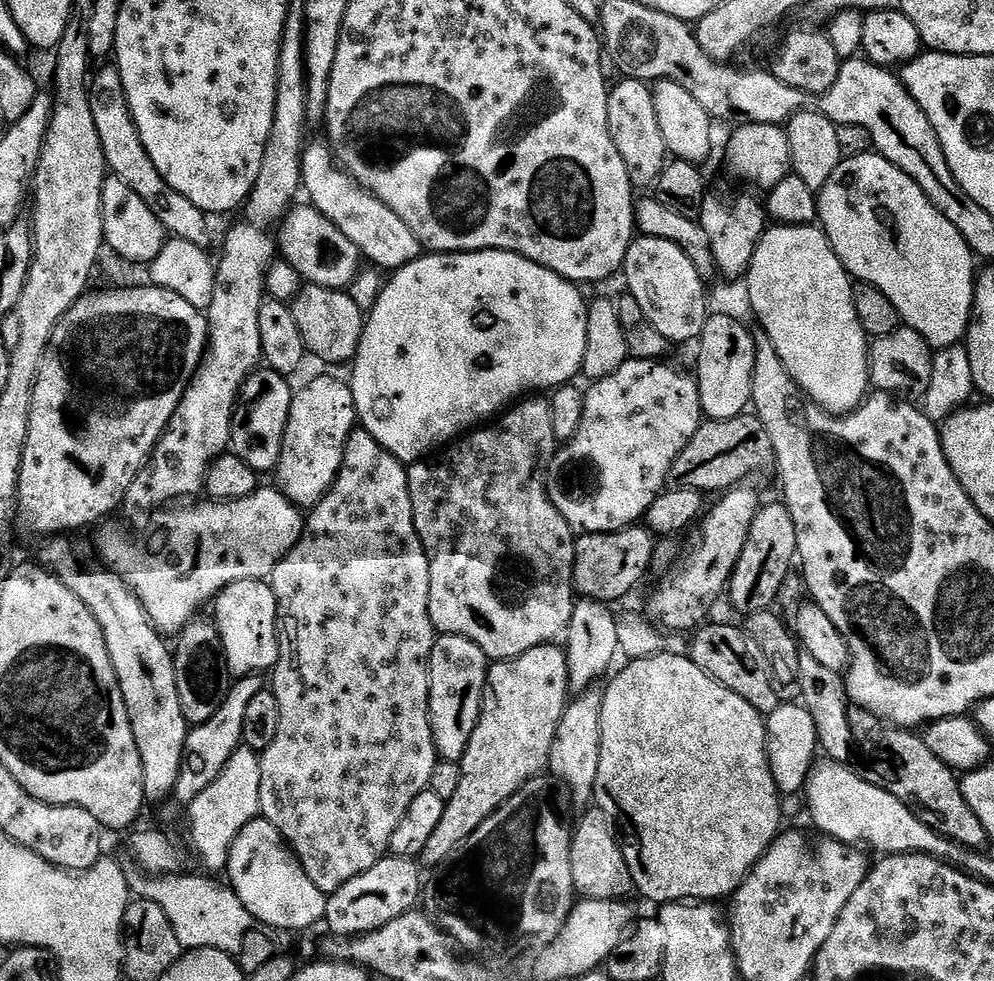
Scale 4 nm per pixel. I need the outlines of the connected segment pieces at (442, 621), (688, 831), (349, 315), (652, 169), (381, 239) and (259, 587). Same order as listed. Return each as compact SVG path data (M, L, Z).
M524 398L511 410L505 411L495 422L459 437L443 450L437 451L431 458L407 465L414 526L426 550L430 566L430 622L436 627L437 633L470 638L470 642L477 644L492 662L518 658L526 654L526 650L534 650L534 646L551 644L557 638L563 637L568 631L568 624L572 621L572 611L576 609L578 603L577 593L572 587L577 533L568 525L566 518L562 518L562 514L549 498L546 487L546 469L556 455L557 447L558 441L554 434L549 401L544 398Z
M664 651L659 652L657 656L647 656L641 660L628 660L625 668L609 682L608 688L603 689L604 701L602 702L602 758L598 762L598 778L596 779L595 803L613 821L622 829L622 847L624 857L626 858L626 866L630 866L630 874L632 875L632 883L637 893L641 892L648 900L653 900L656 906L665 904L675 904L677 902L720 902L720 899L731 897L740 889L740 884L750 874L750 870L762 858L762 854L766 854L768 847L774 843L776 837L782 831L780 825L780 800L782 794L776 788L774 782L774 774L770 774L770 762L768 761L768 725L765 717L758 710L754 710L754 706L750 706L750 702L746 702L746 698L738 698L738 694L734 694L734 690L730 690L726 686L722 686L722 682L718 682L714 678L710 678L710 674L706 674L702 670L698 670L698 666L694 666L694 662L687 655L675 656L674 654L666 654Z
M309 284L300 289L290 304L294 322L298 322L298 331L302 333L302 342L309 353L328 364L344 364L356 359L356 351L364 333L366 314L348 296L347 291L324 289Z
M624 78L619 82L621 84L617 88L615 85L608 93L610 138L614 138L614 146L618 146L622 162L626 162L633 189L651 189L660 179L664 165L670 160L666 138L662 138L662 126L658 126L658 114L654 110L652 88L642 80Z
M309 143L302 161L302 188L313 208L325 215L357 247L361 257L377 269L395 270L419 260L422 249L414 230L382 203L373 192L368 192L343 168L334 163L334 153L327 143Z
M262 580L234 582L218 593L215 604L214 623L222 638L229 673L239 678L275 669L280 657L280 643L276 633L276 595L271 583Z

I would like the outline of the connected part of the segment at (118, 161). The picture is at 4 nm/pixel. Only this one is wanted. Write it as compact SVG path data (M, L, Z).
M114 66L104 68L100 73L93 75L88 90L90 110L94 114L94 126L98 130L98 138L102 142L105 165L110 169L111 175L127 186L150 210L154 210L154 218L162 222L165 233L169 237L194 242L194 246L208 250L212 244L212 228L208 225L209 217L200 208L195 208L178 190L174 190L158 174L154 162L146 154L142 146L136 124L128 110L125 100L124 87L120 78L120 71Z

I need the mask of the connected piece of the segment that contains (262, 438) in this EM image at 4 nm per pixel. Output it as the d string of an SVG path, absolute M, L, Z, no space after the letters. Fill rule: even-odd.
M264 366L249 374L240 388L240 397L236 400L236 409L232 415L230 452L242 458L242 462L246 462L246 466L258 474L275 473L280 461L294 395L294 388L288 384L291 383L285 377Z

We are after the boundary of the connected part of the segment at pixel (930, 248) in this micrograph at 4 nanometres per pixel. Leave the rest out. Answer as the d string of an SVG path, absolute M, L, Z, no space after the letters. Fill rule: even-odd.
M875 151L841 159L838 170L834 170L834 174L830 174L826 186L821 188L818 193L818 224L828 236L832 249L838 254L838 258L843 262L849 276L855 278L859 283L869 284L882 290L882 294L886 294L886 298L890 298L890 302L894 302L894 310L898 310L901 321L907 327L914 329L923 340L928 341L929 348L933 350L949 348L963 341L968 332L968 323L972 317L972 307L974 306L974 290L978 275L977 261L974 259L970 246L962 238L962 234L958 234L958 230L954 230L954 222L950 222L950 218L941 216L940 211L934 206L934 202L930 202L930 198L926 198L923 190L905 172L898 170L898 166L894 166L885 156L881 156Z

